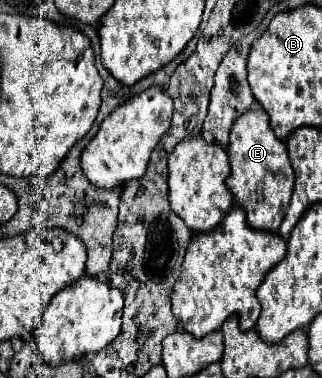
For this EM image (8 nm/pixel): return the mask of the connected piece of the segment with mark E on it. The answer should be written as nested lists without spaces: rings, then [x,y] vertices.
[[[261,107],[249,109],[233,123],[229,141],[229,161],[231,161],[231,175],[227,179],[227,185],[235,201],[245,209],[249,225],[253,225],[253,229],[279,233],[281,221],[291,201],[295,173],[285,143],[275,137],[269,125],[269,115]]]

